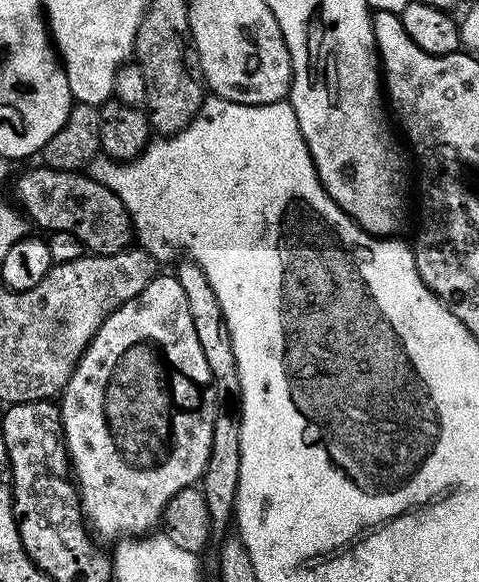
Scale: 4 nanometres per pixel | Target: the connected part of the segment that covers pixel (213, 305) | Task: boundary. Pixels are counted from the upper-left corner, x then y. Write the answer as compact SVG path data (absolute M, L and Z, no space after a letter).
M190 258L183 259L175 270L175 277L183 285L183 292L187 297L187 308L190 309L192 323L195 324L195 334L202 345L203 356L210 365L213 387L219 401L216 410L215 427L212 428L211 456L201 481L201 489L206 500L206 508L210 523L221 526L230 523L234 508L239 474L239 436L241 435L240 419L236 409L225 400L236 401L240 397L241 385L239 384L238 366L235 364L234 350L231 348L230 334L227 332L222 308L211 288L206 274L199 268L197 262Z

